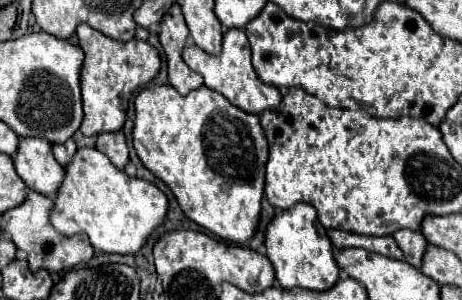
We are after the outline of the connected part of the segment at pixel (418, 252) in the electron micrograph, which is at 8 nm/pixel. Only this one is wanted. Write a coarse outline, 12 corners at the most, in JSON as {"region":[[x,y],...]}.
{"region":[[420,231],[394,233],[406,263],[422,267],[428,241]]}

